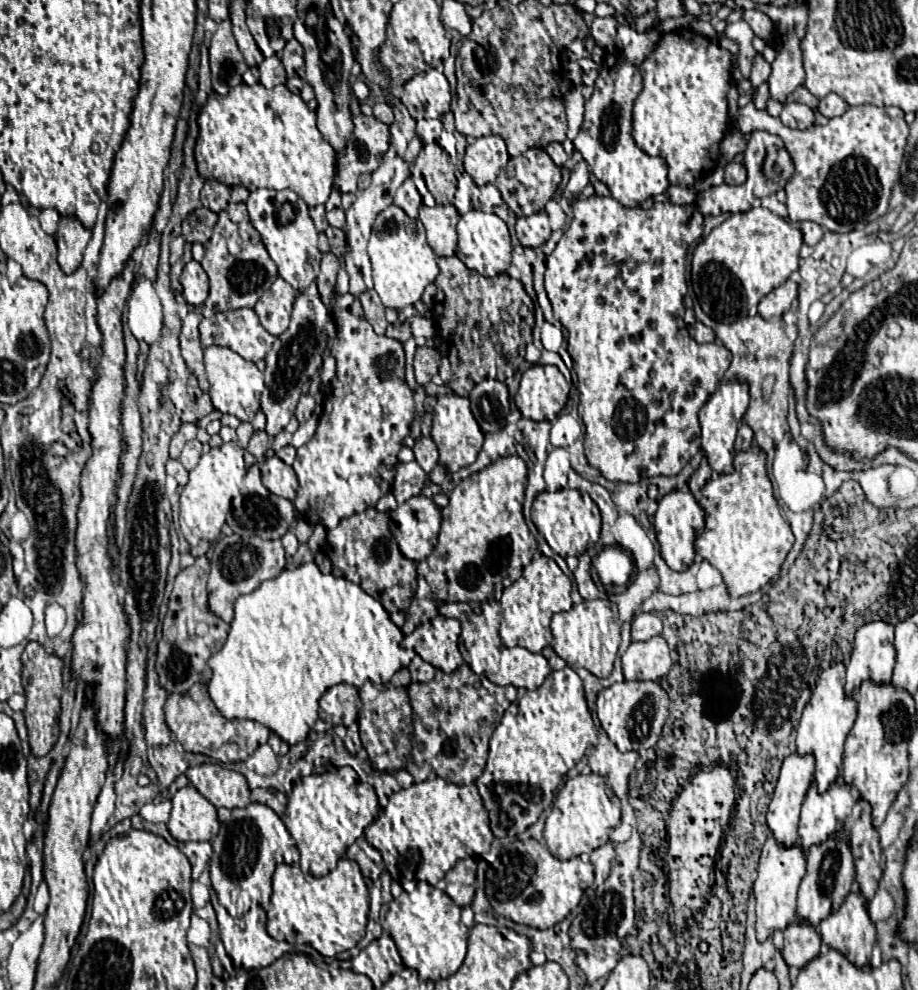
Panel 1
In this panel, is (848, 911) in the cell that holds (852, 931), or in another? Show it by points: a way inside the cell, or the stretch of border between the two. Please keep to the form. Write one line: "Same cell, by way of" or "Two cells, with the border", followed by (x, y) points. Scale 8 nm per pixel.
Same cell, by way of (845, 919)

